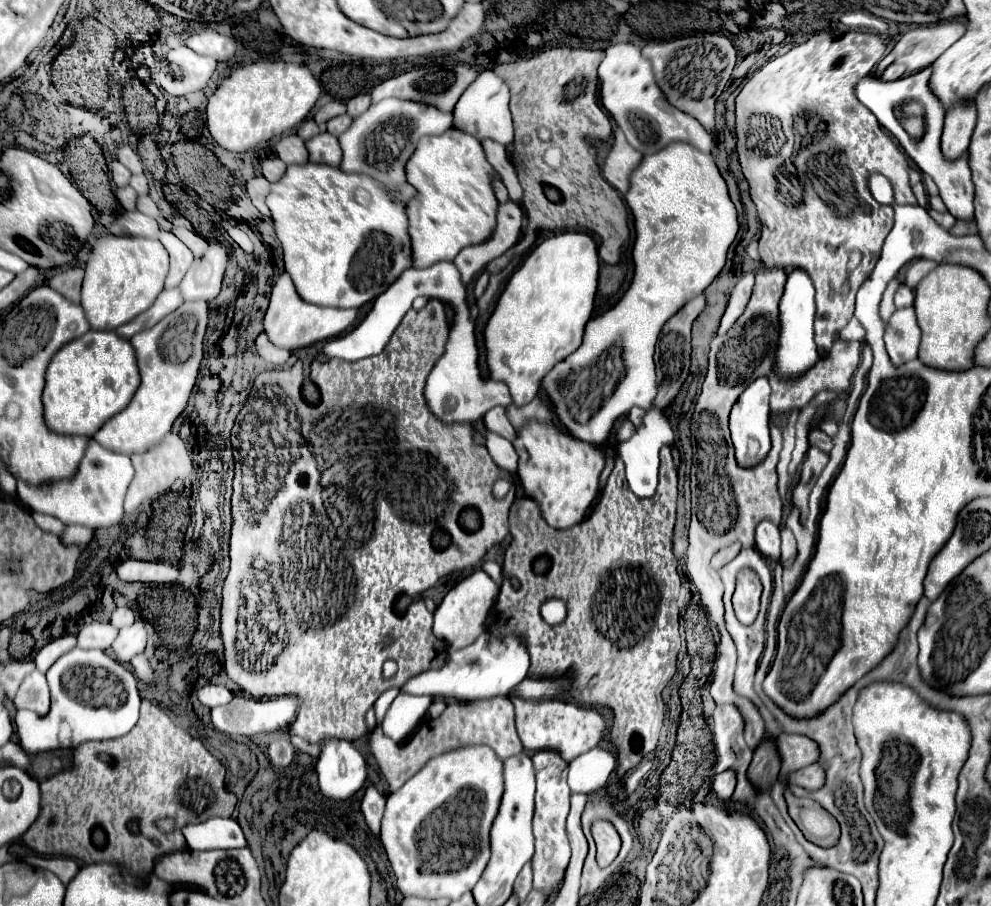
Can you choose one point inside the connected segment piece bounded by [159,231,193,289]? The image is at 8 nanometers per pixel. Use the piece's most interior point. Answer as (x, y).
(181, 258)

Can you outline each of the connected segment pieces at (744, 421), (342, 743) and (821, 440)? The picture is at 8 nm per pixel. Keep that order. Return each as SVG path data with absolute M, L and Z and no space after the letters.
M755 379L743 395L739 395L737 403L731 409L729 415L729 429L731 439L735 445L735 457L741 467L755 467L759 465L767 453L771 451L771 437L769 437L769 395L771 387L767 379Z
M323 739L315 769L323 795L331 799L349 799L367 779L363 755L345 739Z
M813 429L813 431L809 433L809 443L815 445L815 447L819 447L819 449L825 451L825 453L829 453L829 451L833 449L833 439L831 439L827 433L823 433L821 429Z

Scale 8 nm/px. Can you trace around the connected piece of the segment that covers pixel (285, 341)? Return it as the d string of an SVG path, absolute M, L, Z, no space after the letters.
M283 273L271 291L271 303L269 303L269 309L265 313L265 333L269 335L269 339L277 347L285 347L285 349L293 351L293 349L301 349L301 347L313 345L317 341L339 337L347 331L351 331L349 327L355 325L357 315L359 315L359 309L319 307L319 305L301 301L289 273Z

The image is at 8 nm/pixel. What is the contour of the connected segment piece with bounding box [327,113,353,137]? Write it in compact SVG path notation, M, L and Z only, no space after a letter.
M345 113L345 115L339 115L339 117L335 117L335 119L331 119L329 123L327 123L327 131L331 133L331 135L335 135L335 137L339 137L349 125L353 123L353 119Z

